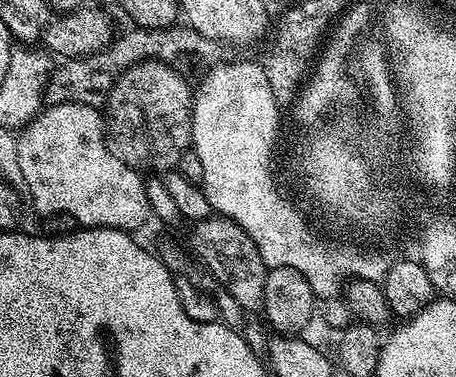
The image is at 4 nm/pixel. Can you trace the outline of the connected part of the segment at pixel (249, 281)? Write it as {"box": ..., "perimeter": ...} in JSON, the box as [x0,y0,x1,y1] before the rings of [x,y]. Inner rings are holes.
{"box":[189,215,268,314],"perimeter":[[[212,215],[203,221],[196,221],[190,226],[191,242],[189,248],[194,260],[200,262],[210,280],[219,284],[218,288],[226,295],[237,299],[243,310],[248,314],[258,314],[265,299],[265,275],[268,267],[261,259],[261,251],[257,251],[257,243],[241,231],[228,217]]]}

